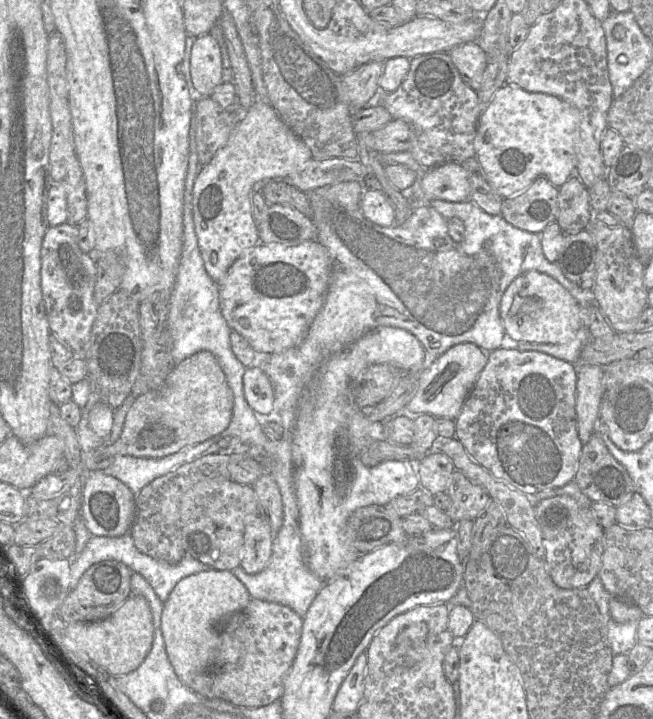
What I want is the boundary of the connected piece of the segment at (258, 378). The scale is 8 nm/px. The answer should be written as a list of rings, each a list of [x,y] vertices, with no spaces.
[[[260,367],[245,368],[243,391],[247,404],[255,414],[268,415],[272,412],[275,400],[273,387]]]

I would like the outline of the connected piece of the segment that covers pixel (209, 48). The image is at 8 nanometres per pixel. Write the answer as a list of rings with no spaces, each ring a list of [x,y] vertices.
[[[209,33],[194,41],[190,56],[190,73],[195,89],[203,96],[210,96],[214,88],[222,83],[222,57],[217,40]]]

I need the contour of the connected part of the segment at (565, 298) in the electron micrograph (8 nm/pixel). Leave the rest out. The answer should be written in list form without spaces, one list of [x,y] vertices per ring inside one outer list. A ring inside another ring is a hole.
[[[536,270],[511,282],[500,301],[499,314],[505,332],[517,342],[564,344],[575,337],[582,325],[577,301],[555,279]]]

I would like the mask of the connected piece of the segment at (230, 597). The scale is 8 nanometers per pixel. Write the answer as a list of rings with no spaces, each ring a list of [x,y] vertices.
[[[209,569],[180,580],[164,603],[161,630],[169,661],[181,682],[203,697],[212,697],[211,668],[220,624],[250,599],[246,587],[231,571]]]

